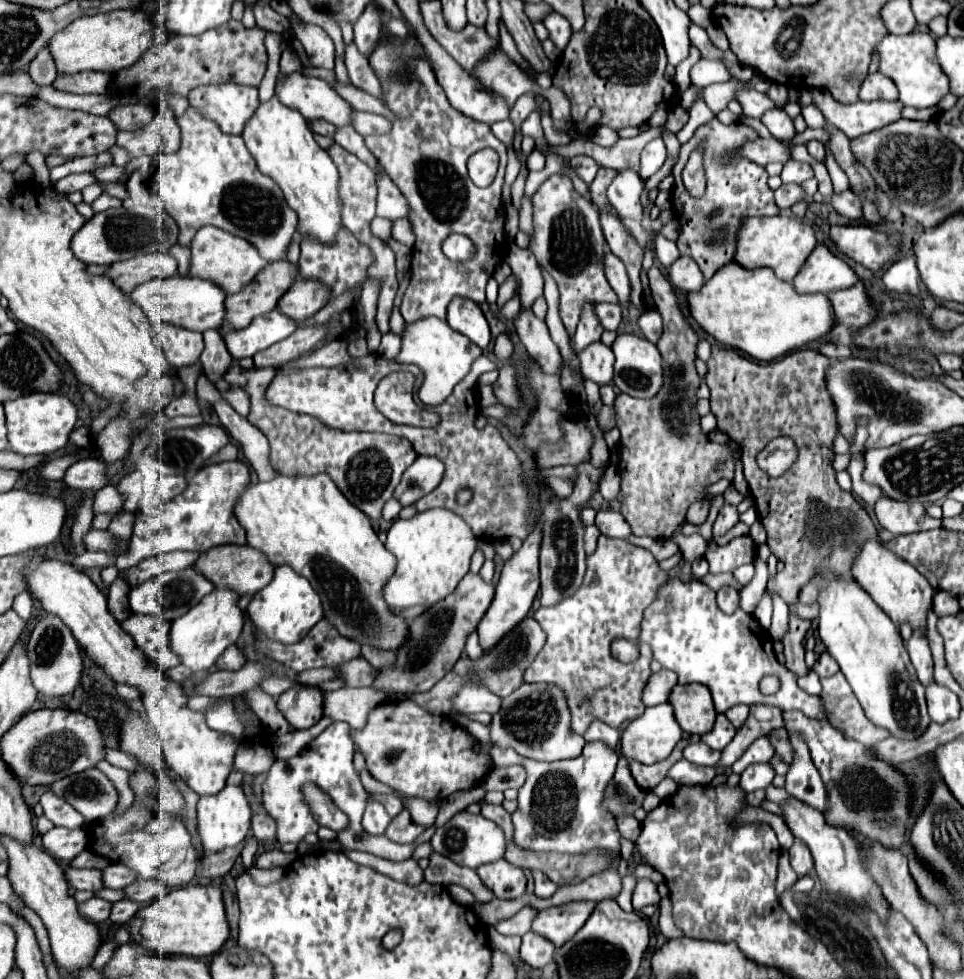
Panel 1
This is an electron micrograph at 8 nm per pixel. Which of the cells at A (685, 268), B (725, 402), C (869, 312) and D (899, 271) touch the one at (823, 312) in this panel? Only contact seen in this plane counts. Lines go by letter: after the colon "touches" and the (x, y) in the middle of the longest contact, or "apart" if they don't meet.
A: touches (697, 289)
B: touches (754, 358)
C: touches (832, 310)
D: apart

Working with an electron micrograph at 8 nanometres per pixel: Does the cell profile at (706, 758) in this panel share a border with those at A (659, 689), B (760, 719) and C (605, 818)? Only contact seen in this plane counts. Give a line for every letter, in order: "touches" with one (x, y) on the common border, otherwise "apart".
A: apart
B: touches (719, 759)
C: apart

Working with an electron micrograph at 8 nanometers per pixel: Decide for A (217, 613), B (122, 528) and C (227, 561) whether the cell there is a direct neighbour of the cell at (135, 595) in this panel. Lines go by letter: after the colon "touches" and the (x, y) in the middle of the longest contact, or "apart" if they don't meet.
A: touches (192, 607)
B: apart
C: touches (203, 576)

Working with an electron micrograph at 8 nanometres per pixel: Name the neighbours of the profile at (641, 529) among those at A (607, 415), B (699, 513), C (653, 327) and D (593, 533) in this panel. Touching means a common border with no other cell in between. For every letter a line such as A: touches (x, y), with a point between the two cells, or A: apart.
A: touches (616, 414)
B: touches (689, 505)
C: touches (662, 324)
D: apart

